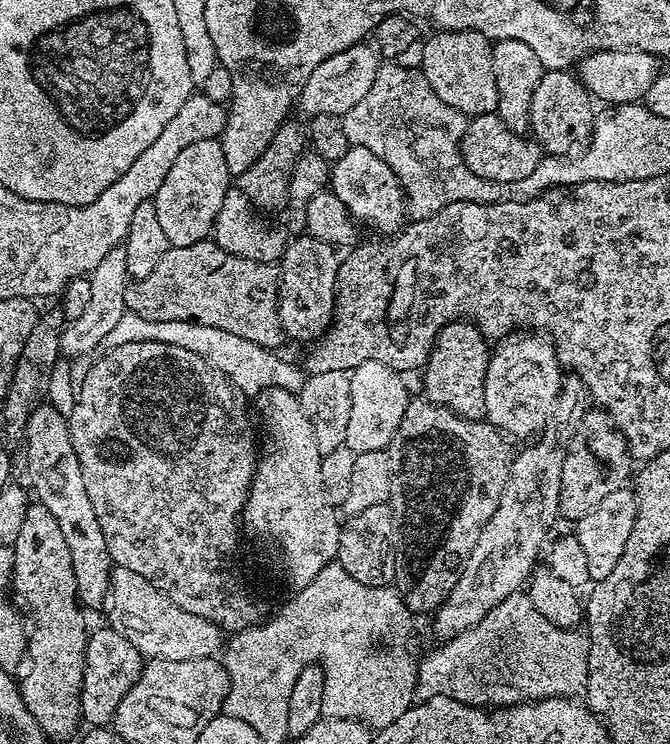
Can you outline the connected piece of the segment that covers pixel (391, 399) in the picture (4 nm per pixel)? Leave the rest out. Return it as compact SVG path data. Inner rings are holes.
M366 362L362 366L351 369L352 378L352 410L350 426L347 430L346 444L357 454L366 450L382 450L391 445L396 431L401 431L406 417L409 415L408 388L404 385L405 377L395 368L382 362Z

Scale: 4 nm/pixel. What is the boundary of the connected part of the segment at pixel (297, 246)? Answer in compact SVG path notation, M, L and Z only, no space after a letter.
M302 234L291 241L282 259L280 277L280 321L289 341L323 337L332 326L338 308L341 253L326 241Z

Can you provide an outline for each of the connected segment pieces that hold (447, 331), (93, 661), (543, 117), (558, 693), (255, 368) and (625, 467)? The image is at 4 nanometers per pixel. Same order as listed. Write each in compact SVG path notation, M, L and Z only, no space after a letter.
M455 320L440 332L434 353L423 369L424 392L429 401L441 404L467 420L481 419L489 411L487 406L487 378L490 361L489 341L475 323Z
M115 627L100 628L88 637L88 650L84 659L84 695L81 701L82 716L89 725L108 726L115 721L118 704L138 682L146 660L137 648Z
M547 69L531 104L531 131L547 155L569 156L591 143L598 108L592 93L569 69Z
M527 595L511 596L499 604L483 622L468 632L453 636L445 648L430 651L421 659L417 690L421 697L445 696L469 706L510 708L521 702L572 698L590 680L590 644L580 630L560 628L539 612Z
M125 312L124 317L114 326L114 330L108 335L108 340L116 344L125 344L126 342L166 342L174 346L187 348L195 346L201 353L211 353L211 348L222 355L228 356L226 371L239 386L241 392L245 394L263 393L269 388L281 388L287 392L299 393L303 388L306 379L306 373L303 367L291 364L288 360L283 360L273 349L263 348L246 338L238 338L238 334L230 334L226 330L218 330L214 326L202 326L201 324L191 324L190 322L150 322L133 312Z
M589 410L582 417L580 429L576 432L572 444L567 445L568 454L562 474L562 498L560 515L566 521L581 520L586 514L598 510L610 494L629 483L628 475L632 472L634 457L628 451L628 443L619 428L612 423L611 416L603 410Z

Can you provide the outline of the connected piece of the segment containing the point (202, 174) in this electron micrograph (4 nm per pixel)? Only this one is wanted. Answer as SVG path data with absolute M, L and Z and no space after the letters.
M219 139L190 142L190 146L174 158L174 166L170 166L170 174L166 174L166 182L158 186L155 197L158 222L166 233L169 245L181 248L209 239L229 187L230 173L223 143Z

